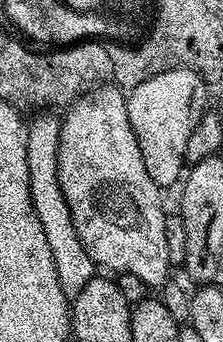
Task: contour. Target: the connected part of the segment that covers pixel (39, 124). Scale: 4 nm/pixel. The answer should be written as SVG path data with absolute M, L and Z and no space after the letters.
M37 114L34 120L28 121L27 127L27 174L31 186L31 202L35 206L35 214L39 214L39 223L43 226L43 235L51 246L51 258L55 258L55 274L59 274L59 286L63 286L63 294L72 302L79 295L83 286L91 282L95 275L93 260L83 250L83 242L79 242L79 234L75 234L75 222L71 222L71 210L67 206L67 198L61 189L61 178L57 170L57 162L61 155L62 121L53 114Z

